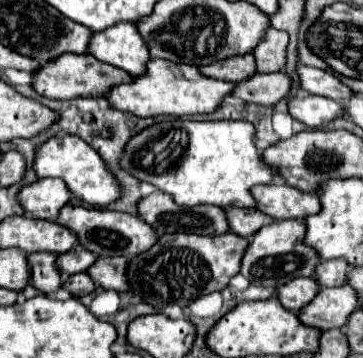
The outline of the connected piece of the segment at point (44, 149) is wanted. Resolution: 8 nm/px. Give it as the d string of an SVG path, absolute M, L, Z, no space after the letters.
M54 136L48 142L44 142L36 150L34 170L40 178L62 178L68 184L68 190L72 190L74 196L82 198L84 202L92 206L108 206L116 202L122 196L122 188L114 174L108 170L106 162L100 158L100 154L82 138L76 136Z

